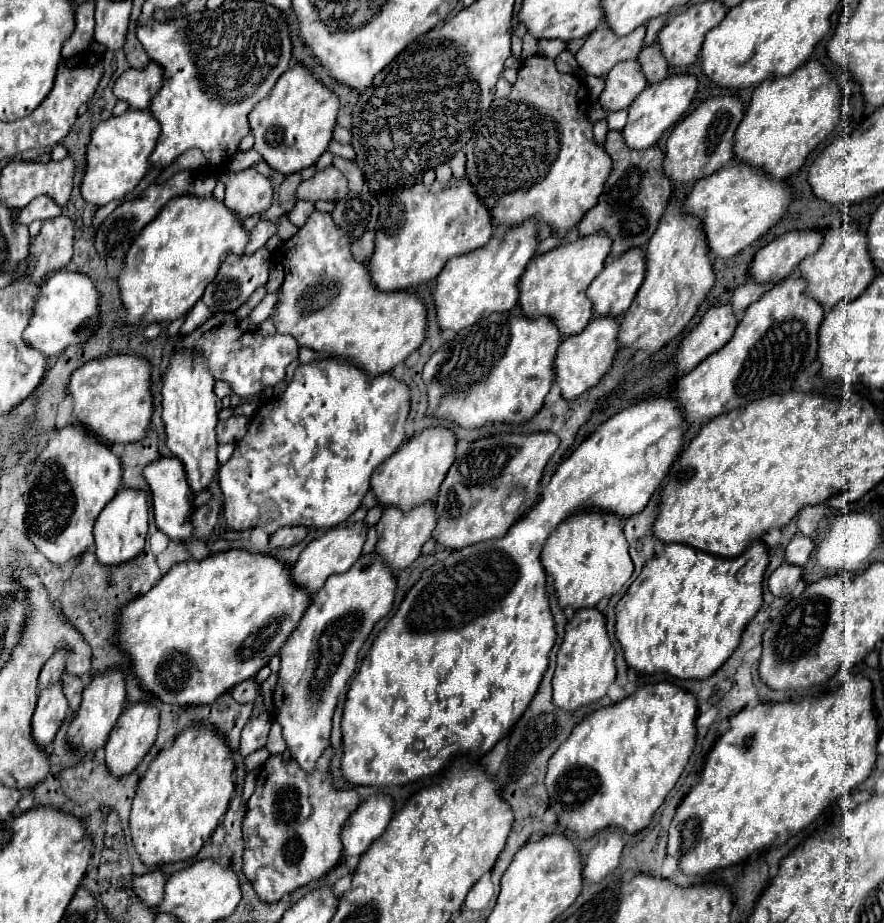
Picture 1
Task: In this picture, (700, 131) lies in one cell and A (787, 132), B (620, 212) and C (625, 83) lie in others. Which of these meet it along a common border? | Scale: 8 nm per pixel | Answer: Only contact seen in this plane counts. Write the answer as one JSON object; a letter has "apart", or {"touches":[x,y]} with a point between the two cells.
{"A":{"touches":[735,133]},"B":{"touches":[663,175]},"C":"apart"}

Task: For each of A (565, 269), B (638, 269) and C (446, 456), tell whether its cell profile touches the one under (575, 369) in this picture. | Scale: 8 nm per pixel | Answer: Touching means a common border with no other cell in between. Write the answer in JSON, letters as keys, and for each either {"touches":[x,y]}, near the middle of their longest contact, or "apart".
{"A":{"touches":[580,330]},"B":{"touches":[606,316]},"C":"apart"}

